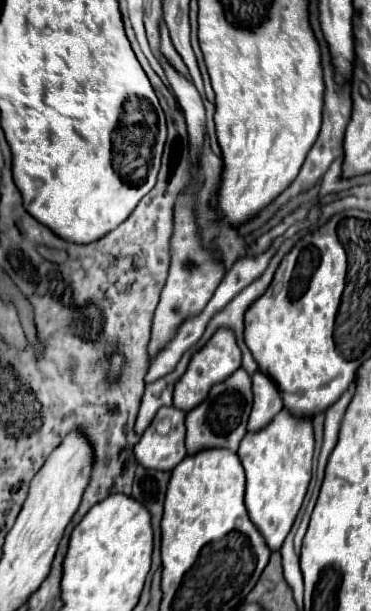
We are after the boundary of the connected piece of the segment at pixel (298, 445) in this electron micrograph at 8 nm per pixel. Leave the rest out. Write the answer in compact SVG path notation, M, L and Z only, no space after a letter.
M283 408L265 428L245 436L239 446L239 458L247 474L245 506L249 518L267 540L267 546L271 550L279 550L295 522L311 480L313 420L297 418Z

